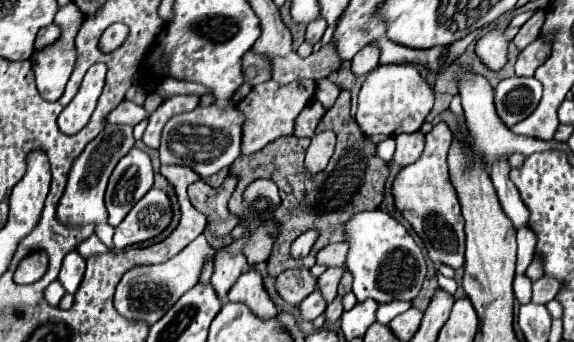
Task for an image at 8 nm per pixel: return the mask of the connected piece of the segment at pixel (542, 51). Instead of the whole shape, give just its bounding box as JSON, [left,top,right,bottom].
[515,37,551,77]

